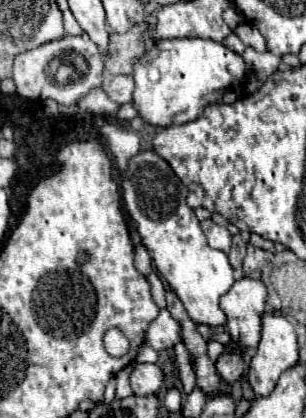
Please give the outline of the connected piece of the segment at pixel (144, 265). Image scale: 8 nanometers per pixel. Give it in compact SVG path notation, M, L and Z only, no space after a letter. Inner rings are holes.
M138 246L136 248L136 260L134 260L134 264L144 274L150 274L152 272L152 260L150 260L150 254L148 254L148 250L144 246Z

